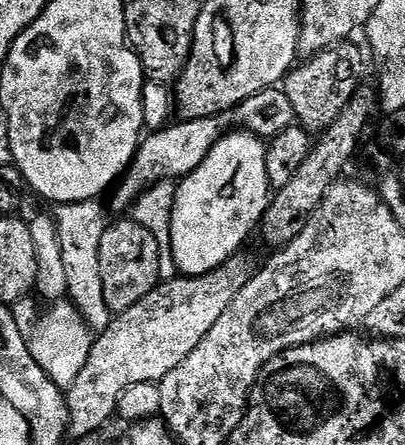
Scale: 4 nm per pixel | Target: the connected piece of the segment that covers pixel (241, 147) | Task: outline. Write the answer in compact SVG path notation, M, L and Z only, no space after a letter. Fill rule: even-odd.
M242 129L230 132L213 145L209 157L192 175L188 175L175 188L175 205L172 211L172 255L180 276L200 275L217 269L225 260L240 254L243 242L251 230L263 222L269 196L272 194L269 177L265 171L267 149L264 140Z

